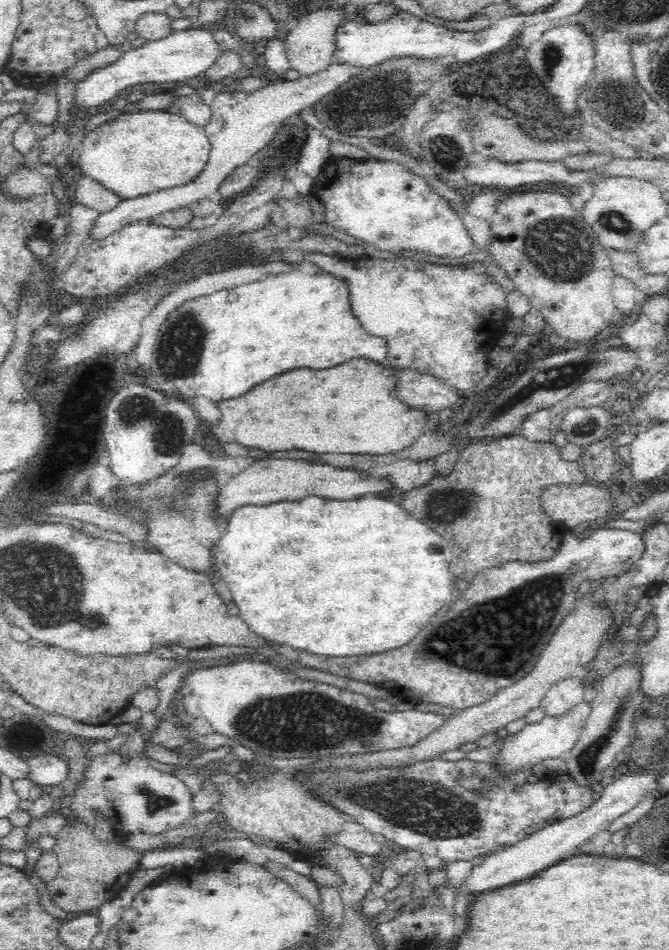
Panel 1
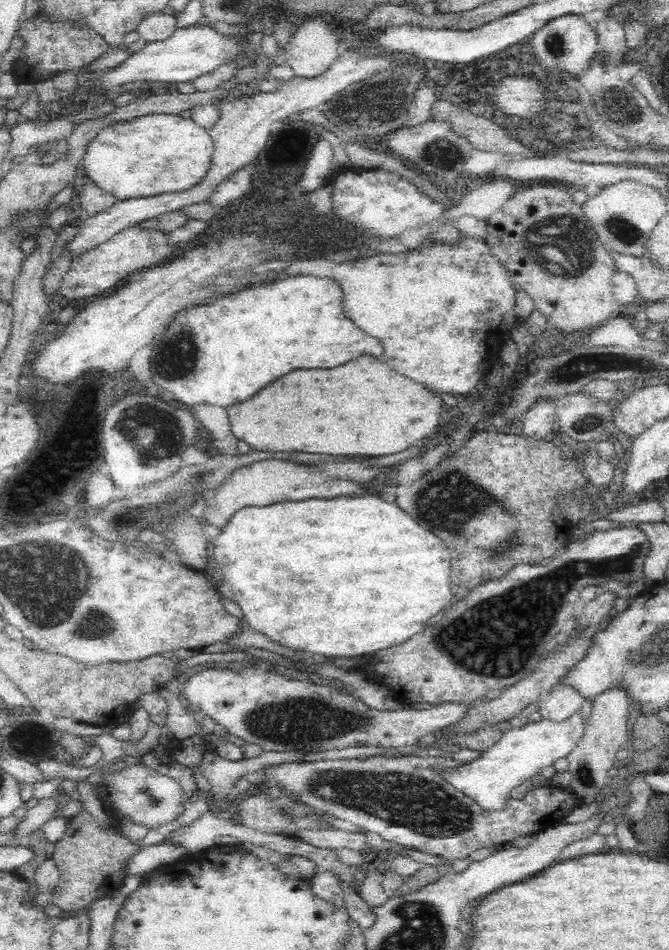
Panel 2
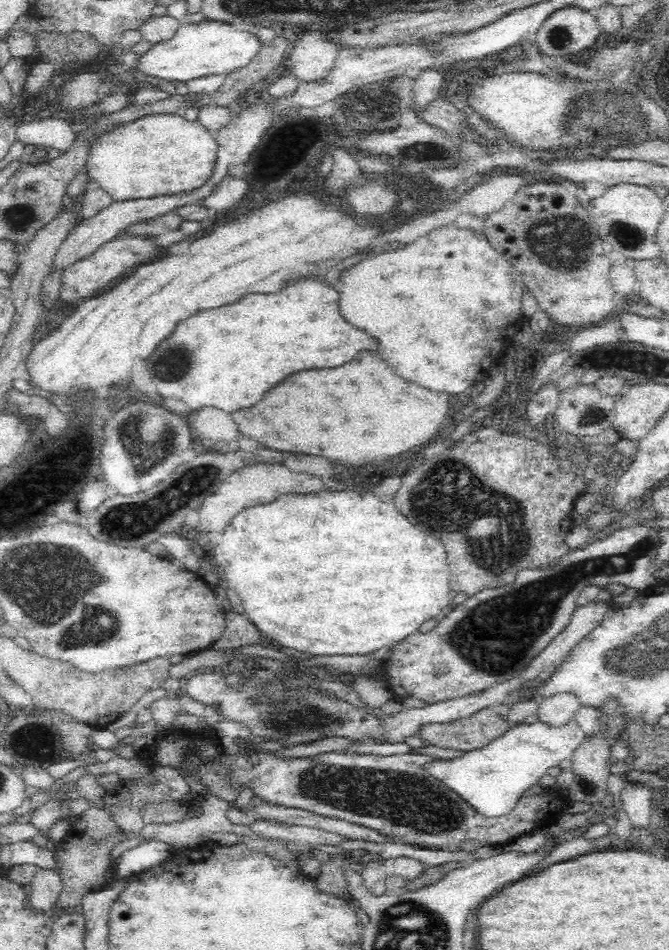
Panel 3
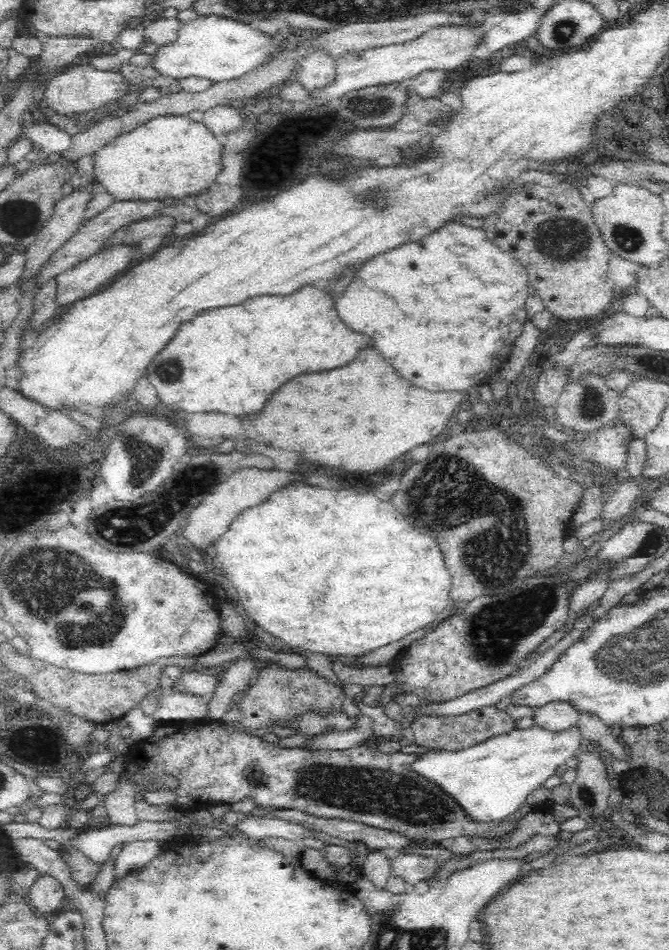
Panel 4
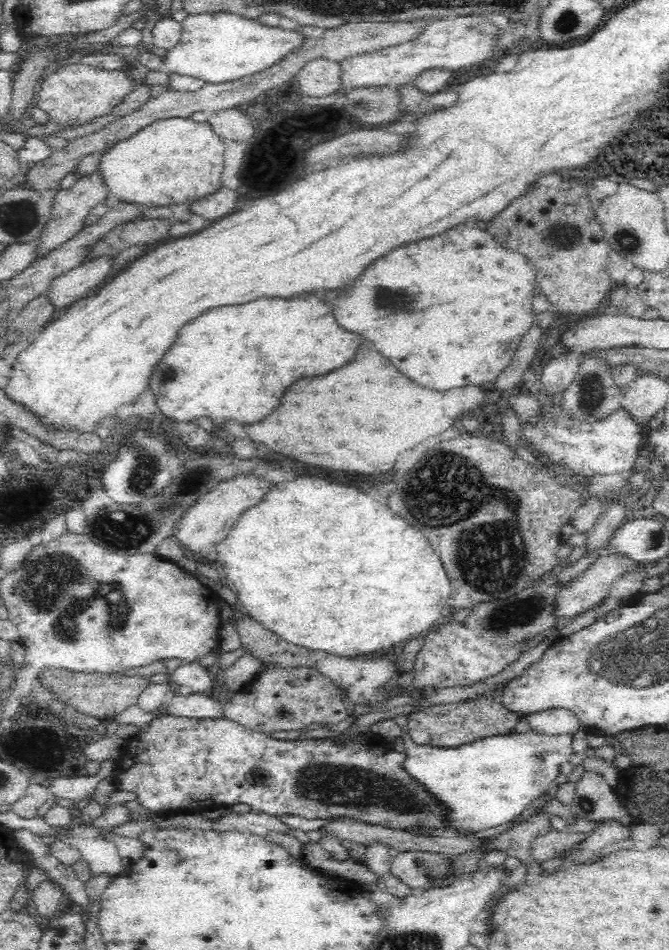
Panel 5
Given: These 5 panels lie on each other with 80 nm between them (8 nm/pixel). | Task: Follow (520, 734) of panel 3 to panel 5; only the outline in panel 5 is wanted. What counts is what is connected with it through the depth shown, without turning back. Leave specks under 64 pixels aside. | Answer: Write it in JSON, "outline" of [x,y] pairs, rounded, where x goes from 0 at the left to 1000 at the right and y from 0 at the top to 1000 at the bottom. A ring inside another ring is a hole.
{"outline":[[[794,767],[791,771],[771,771],[765,769],[764,772],[756,772],[744,775],[731,775],[729,777],[723,777],[720,779],[712,779],[712,781],[706,783],[694,783],[694,785],[688,785],[688,787],[646,787],[644,785],[625,785],[616,778],[613,779],[611,771],[604,771],[604,776],[601,776],[602,783],[605,785],[605,793],[610,795],[607,798],[607,802],[604,802],[604,807],[607,807],[607,812],[613,814],[613,816],[619,817],[619,820],[628,822],[628,824],[634,824],[637,828],[640,828],[640,833],[646,833],[661,845],[667,845],[670,847],[670,852],[673,852],[673,871],[680,876],[697,876],[703,880],[706,877],[713,877],[716,875],[743,871],[746,868],[762,865],[762,863],[771,861],[771,859],[777,858],[783,853],[786,853],[792,846],[801,842],[801,840],[816,839],[822,840],[830,837],[830,829],[827,826],[828,821],[837,815],[837,804],[849,801],[852,796],[858,794],[858,789],[855,789],[855,781],[858,781],[858,772],[834,772],[833,774],[816,774],[816,772],[809,772],[804,769],[798,769]]]}

